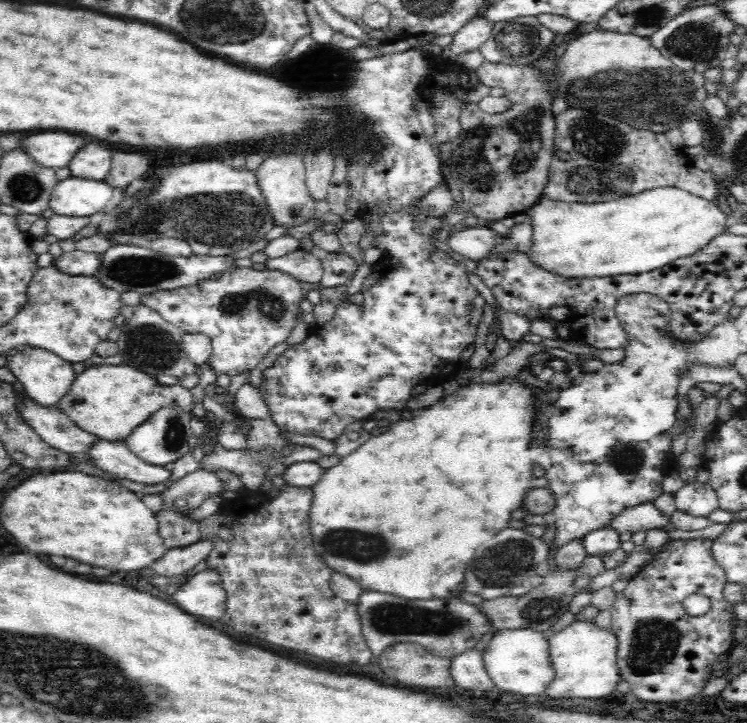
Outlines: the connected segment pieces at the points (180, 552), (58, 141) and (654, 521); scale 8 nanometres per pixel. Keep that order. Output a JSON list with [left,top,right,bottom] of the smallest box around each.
[[152,539,212,577],[19,132,88,168],[607,502,669,534]]

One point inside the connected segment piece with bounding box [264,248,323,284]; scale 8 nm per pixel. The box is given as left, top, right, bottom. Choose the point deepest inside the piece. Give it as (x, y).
(303, 266)

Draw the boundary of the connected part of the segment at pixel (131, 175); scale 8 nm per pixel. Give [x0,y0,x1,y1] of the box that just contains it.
[105,152,148,190]

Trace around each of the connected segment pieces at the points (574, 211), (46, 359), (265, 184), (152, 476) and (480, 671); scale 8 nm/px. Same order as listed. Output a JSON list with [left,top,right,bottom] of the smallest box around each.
[[528,187,726,278],[6,348,76,408],[256,154,314,226],[88,439,171,484],[451,649,495,690]]

